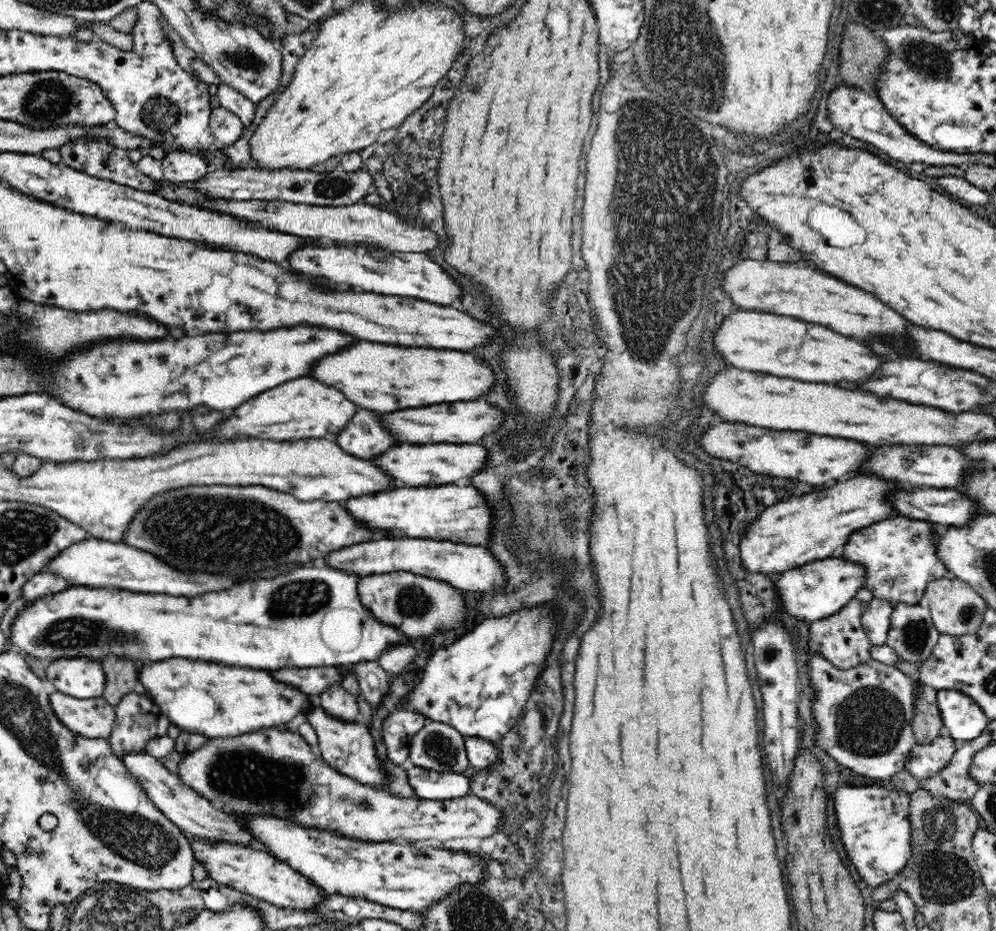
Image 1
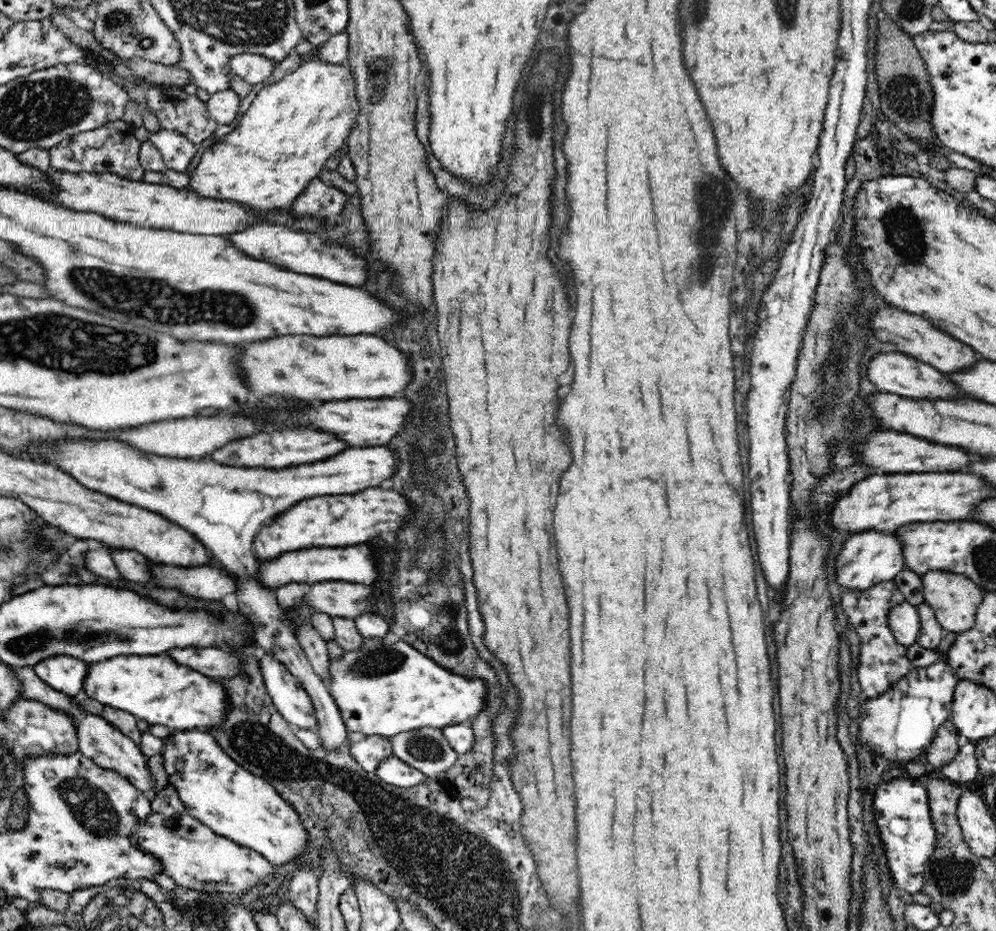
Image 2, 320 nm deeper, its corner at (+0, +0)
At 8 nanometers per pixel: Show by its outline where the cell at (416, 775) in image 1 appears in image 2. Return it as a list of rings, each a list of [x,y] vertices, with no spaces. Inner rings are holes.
[[[388,756],[386,760],[382,760],[375,772],[383,782],[400,786],[400,788],[412,788],[428,782],[428,777],[423,772],[412,768],[396,756]]]

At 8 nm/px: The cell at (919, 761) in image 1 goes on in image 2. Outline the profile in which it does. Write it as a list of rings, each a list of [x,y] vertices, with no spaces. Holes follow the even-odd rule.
[[[969,742],[955,753],[954,758],[944,765],[940,777],[955,783],[974,781],[979,776],[979,767],[975,745]]]

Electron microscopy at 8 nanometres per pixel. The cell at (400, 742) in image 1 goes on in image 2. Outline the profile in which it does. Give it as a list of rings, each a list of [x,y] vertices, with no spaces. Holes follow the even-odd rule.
[[[361,732],[349,733],[350,753],[354,761],[366,772],[375,772],[382,760],[393,756],[390,736],[364,736]]]

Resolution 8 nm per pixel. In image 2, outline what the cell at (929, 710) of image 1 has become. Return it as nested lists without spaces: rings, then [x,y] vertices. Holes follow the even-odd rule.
[[[948,719],[942,726],[938,727],[930,747],[926,750],[924,758],[926,762],[933,765],[936,769],[942,769],[954,758],[960,746],[958,745],[959,732],[954,723]]]

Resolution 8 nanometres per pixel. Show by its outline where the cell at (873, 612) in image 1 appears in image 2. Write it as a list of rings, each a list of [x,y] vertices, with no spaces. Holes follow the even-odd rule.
[[[900,601],[887,613],[887,630],[895,642],[905,647],[912,646],[919,634],[919,616],[916,607],[909,602]]]

